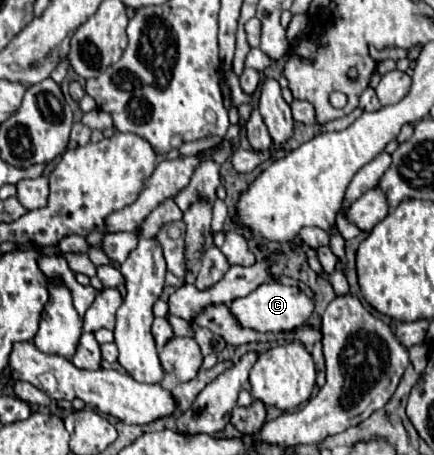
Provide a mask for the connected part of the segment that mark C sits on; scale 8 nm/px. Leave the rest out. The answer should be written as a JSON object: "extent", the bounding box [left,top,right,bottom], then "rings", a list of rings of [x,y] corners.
{"extent":[229,283,313,331],"rings":[[[265,283],[259,285],[249,297],[241,297],[229,305],[231,313],[239,319],[243,327],[251,327],[255,331],[289,331],[305,325],[313,313],[313,299],[307,297],[299,287],[289,287],[281,283]]]}

